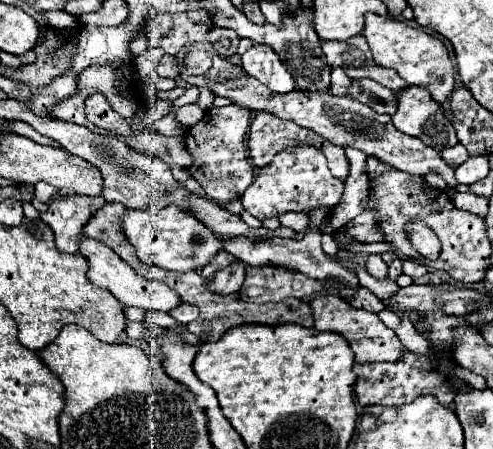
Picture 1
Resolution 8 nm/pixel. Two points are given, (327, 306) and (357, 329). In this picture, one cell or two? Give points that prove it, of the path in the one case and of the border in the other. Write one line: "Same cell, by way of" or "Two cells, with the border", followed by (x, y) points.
Same cell, by way of (331, 324)

